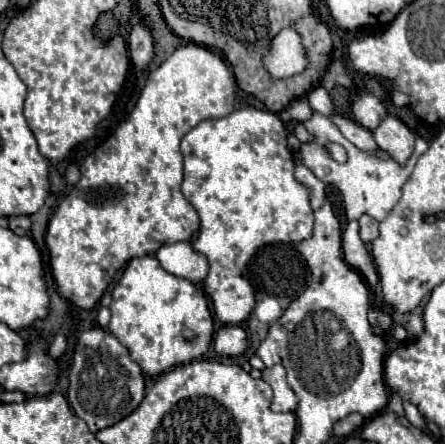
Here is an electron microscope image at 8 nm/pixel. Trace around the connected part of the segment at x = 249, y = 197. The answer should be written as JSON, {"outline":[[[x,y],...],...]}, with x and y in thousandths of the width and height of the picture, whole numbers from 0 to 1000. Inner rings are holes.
{"outline":[[[535,243],[503,266],[454,270],[436,284],[404,324],[413,351],[409,437],[449,486],[449,527],[436,563],[467,581],[467,622],[454,631],[454,653],[472,667],[485,716],[499,730],[548,730],[562,712],[575,671],[557,631],[557,599],[571,572],[616,545],[674,545],[701,532],[706,473],[697,464],[697,423],[683,423],[661,401],[661,360],[643,329],[643,284],[625,257],[580,243]]]}

